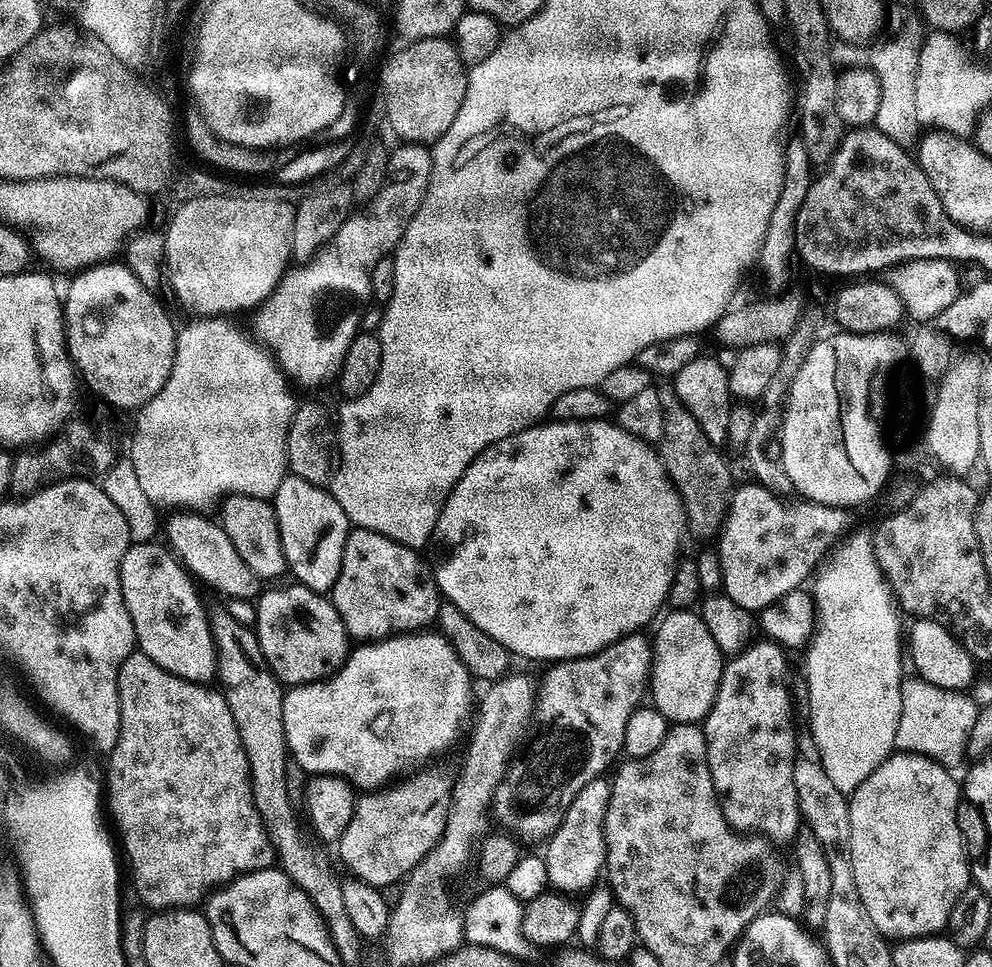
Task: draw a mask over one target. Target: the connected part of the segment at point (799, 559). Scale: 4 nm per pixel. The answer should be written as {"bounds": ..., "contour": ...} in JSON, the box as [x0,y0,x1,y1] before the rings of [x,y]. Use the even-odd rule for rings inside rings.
{"bounds":[718,483,853,614],"contour":[[[747,483],[741,488],[739,485],[733,491],[728,505],[728,515],[724,518],[724,526],[720,529],[718,537],[718,555],[722,562],[723,595],[738,602],[738,606],[742,606],[747,612],[756,614],[778,598],[790,594],[790,590],[801,587],[805,583],[803,580],[808,575],[809,579],[817,571],[818,565],[841,539],[839,536],[851,530],[853,513],[846,508],[831,508],[825,504],[811,502],[786,504],[790,502],[785,502],[760,483]]]}

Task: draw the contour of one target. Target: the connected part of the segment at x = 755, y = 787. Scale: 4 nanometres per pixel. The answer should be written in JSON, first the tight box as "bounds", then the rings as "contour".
{"bounds":[702,638,802,846],"contour":[[[767,638],[761,639],[761,641],[761,644],[759,642],[749,644],[745,652],[740,652],[725,663],[724,673],[718,686],[718,694],[714,698],[711,710],[709,710],[707,716],[702,721],[704,730],[704,754],[708,758],[708,769],[712,775],[716,797],[718,798],[720,809],[728,825],[737,833],[755,834],[757,837],[763,838],[773,845],[786,844],[788,846],[793,843],[793,840],[796,838],[797,829],[802,824],[800,799],[797,798],[796,791],[794,790],[794,766],[798,759],[798,753],[796,753],[796,728],[792,725],[794,715],[790,688],[787,683],[784,685],[784,675],[788,672],[788,664],[784,661],[784,656],[786,656],[785,649]]]}

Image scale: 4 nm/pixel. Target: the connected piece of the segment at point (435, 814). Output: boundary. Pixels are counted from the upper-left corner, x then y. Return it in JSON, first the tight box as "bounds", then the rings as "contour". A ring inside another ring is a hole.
{"bounds":[338,768,454,890],"contour":[[[423,768],[416,770],[421,770],[421,772],[413,771],[408,774],[413,774],[413,776],[405,775],[400,778],[405,778],[405,780],[397,779],[387,786],[365,791],[357,799],[356,809],[350,818],[350,826],[346,826],[342,838],[338,841],[340,856],[344,859],[345,866],[352,871],[349,873],[355,879],[364,880],[367,884],[374,884],[381,890],[387,889],[387,884],[397,883],[396,885],[399,885],[409,872],[420,865],[426,853],[442,838],[448,811],[452,805],[454,780],[451,775],[448,777],[446,773],[439,772],[436,768]]]}

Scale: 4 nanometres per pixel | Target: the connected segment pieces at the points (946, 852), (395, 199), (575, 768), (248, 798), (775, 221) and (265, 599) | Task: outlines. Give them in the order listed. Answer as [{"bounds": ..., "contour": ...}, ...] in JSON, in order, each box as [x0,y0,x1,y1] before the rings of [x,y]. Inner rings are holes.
[{"bounds":[848,751,970,940],"contour":[[[897,751],[876,767],[874,774],[866,778],[850,794],[848,809],[850,810],[850,866],[854,870],[854,886],[858,886],[858,898],[862,898],[862,906],[866,906],[866,914],[870,914],[870,922],[885,938],[901,940],[917,940],[919,936],[934,936],[943,933],[948,927],[950,910],[954,910],[954,902],[970,886],[970,859],[964,853],[964,836],[960,833],[960,824],[956,821],[956,811],[962,804],[962,788],[955,780],[949,769],[940,765],[936,760],[928,756],[920,756],[918,753]]]},{"bounds":[252,142,432,388],"contour":[[[404,142],[399,146],[401,148],[394,152],[394,178],[389,179],[366,206],[353,211],[348,221],[338,230],[338,234],[334,234],[334,238],[311,260],[289,267],[267,300],[255,309],[256,321],[252,324],[253,330],[256,331],[255,339],[267,349],[272,359],[276,361],[277,368],[291,383],[293,380],[304,388],[316,388],[327,380],[335,381],[339,377],[342,362],[350,350],[350,342],[354,342],[354,338],[361,331],[360,323],[364,320],[364,311],[367,310],[368,303],[373,303],[374,300],[372,295],[374,266],[378,266],[383,256],[392,256],[395,253],[410,218],[414,218],[426,194],[432,173],[431,151],[423,144]]]},{"bounds":[490,634,652,844],"contour":[[[633,634],[630,636],[623,636],[618,642],[614,642],[610,646],[603,648],[601,652],[596,652],[592,656],[580,656],[577,660],[562,660],[551,665],[552,668],[544,676],[544,681],[539,681],[538,691],[535,693],[536,702],[535,707],[532,710],[532,716],[530,723],[526,729],[526,739],[523,741],[522,747],[519,749],[518,755],[512,758],[508,762],[508,768],[504,771],[504,776],[501,777],[496,789],[492,794],[493,803],[490,812],[502,827],[506,828],[511,824],[515,839],[523,842],[525,840],[528,844],[536,844],[539,842],[547,841],[548,837],[556,831],[556,827],[562,822],[562,818],[566,814],[566,810],[570,806],[570,802],[574,802],[574,798],[578,794],[578,790],[582,790],[582,786],[586,786],[586,782],[597,779],[601,775],[600,772],[612,759],[617,755],[621,755],[624,747],[624,735],[626,734],[626,722],[630,722],[630,714],[634,714],[636,708],[641,707],[643,698],[646,696],[646,689],[650,684],[650,673],[652,671],[652,645],[649,637],[644,634]],[[506,794],[506,804],[501,808],[498,801]]]},{"bounds":[106,650,274,911],"contour":[[[139,650],[130,653],[126,658],[126,662],[122,662],[122,666],[118,670],[118,694],[120,695],[120,733],[118,734],[118,742],[114,746],[112,752],[107,753],[108,760],[108,786],[106,782],[106,808],[110,813],[112,811],[112,820],[116,823],[116,828],[120,831],[120,840],[124,846],[124,852],[128,856],[128,862],[132,870],[132,882],[140,899],[145,900],[149,904],[149,909],[164,911],[165,908],[182,908],[193,907],[197,905],[198,900],[203,901],[213,890],[223,887],[231,880],[235,880],[238,876],[245,876],[248,872],[257,872],[259,868],[267,868],[273,863],[274,853],[272,850],[272,842],[268,837],[268,831],[264,829],[264,823],[261,820],[261,814],[257,810],[256,803],[252,800],[252,776],[248,772],[247,754],[244,753],[242,738],[239,737],[238,726],[235,725],[234,715],[230,712],[230,706],[224,693],[215,688],[207,688],[209,685],[204,682],[194,680],[185,680],[183,676],[175,676],[166,670],[162,670],[162,666],[158,666],[158,662],[154,662],[146,655],[145,652]]]},{"bounds":[758,136,814,294],"contour":[[[798,136],[793,138],[794,140],[789,139],[785,145],[782,190],[779,191],[773,213],[770,214],[766,237],[763,238],[763,244],[760,247],[758,257],[758,268],[761,268],[767,286],[774,291],[771,292],[774,294],[781,293],[789,287],[787,284],[792,274],[792,260],[794,264],[796,258],[797,212],[806,200],[806,193],[814,179],[812,165],[802,139]]]},{"bounds":[255,582,350,686],"contour":[[[292,582],[289,588],[276,588],[280,586],[272,586],[269,590],[261,591],[258,599],[255,601],[256,606],[256,626],[255,634],[257,642],[261,646],[261,652],[265,656],[265,661],[269,664],[269,670],[275,674],[280,683],[284,686],[295,686],[297,684],[313,684],[316,680],[326,680],[329,676],[333,676],[343,666],[345,660],[348,659],[350,651],[350,637],[348,631],[342,626],[342,618],[338,614],[338,610],[332,605],[331,599],[327,595],[315,592],[307,588],[305,584],[299,582]]]}]

